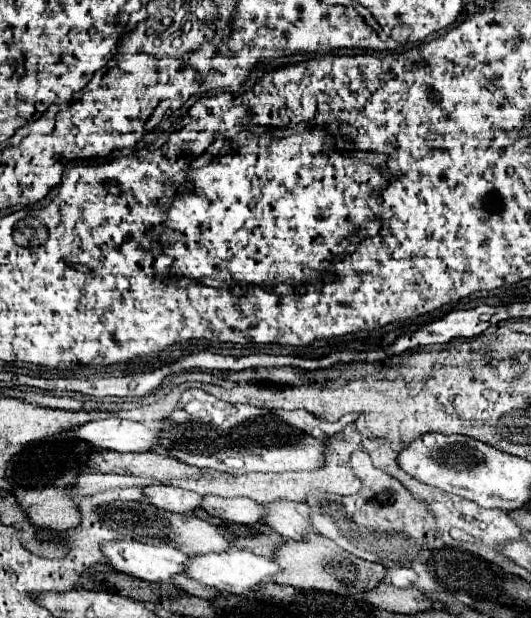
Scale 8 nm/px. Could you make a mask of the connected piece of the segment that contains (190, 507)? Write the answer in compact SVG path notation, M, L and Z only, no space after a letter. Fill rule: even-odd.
M152 485L144 489L144 495L150 499L152 505L172 511L172 513L180 513L180 515L188 515L188 513L196 513L196 509L200 509L200 501L202 497L192 493L192 491L184 491L178 487L170 487L170 485Z

